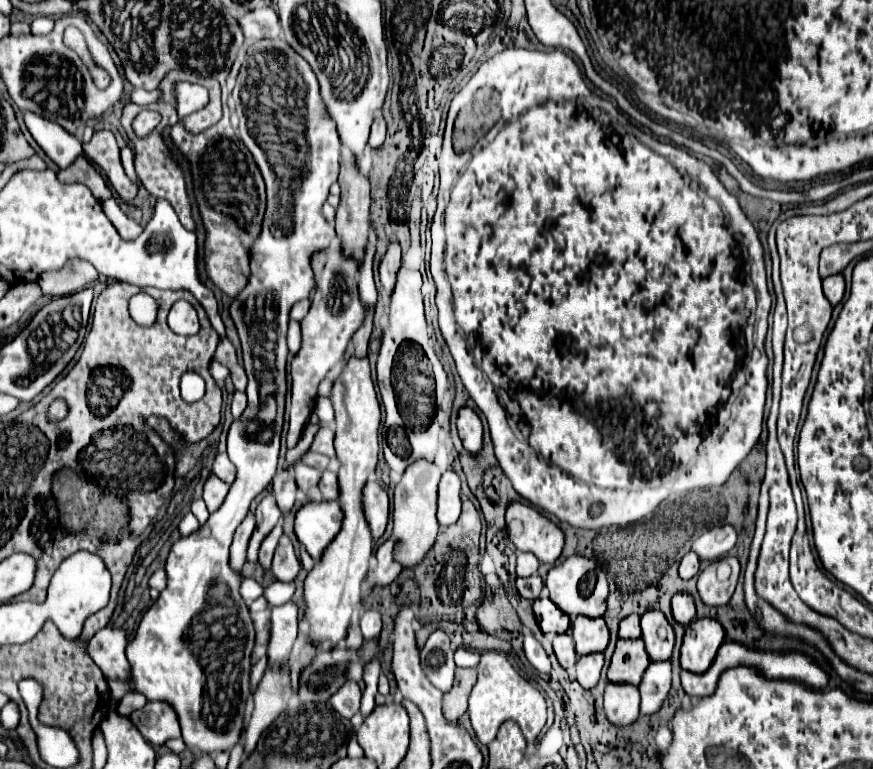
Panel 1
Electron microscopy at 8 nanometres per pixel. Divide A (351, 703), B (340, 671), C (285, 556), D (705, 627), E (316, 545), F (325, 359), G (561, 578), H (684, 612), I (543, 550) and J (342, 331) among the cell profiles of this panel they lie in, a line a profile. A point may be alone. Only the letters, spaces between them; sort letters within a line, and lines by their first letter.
A
B
C
D
E
F J
G
H
I

